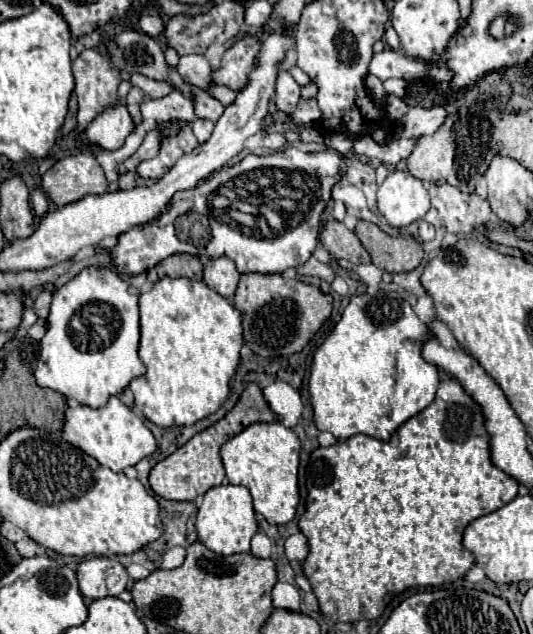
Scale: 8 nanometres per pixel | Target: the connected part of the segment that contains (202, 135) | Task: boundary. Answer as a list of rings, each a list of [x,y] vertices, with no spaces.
[[[196,119],[192,121],[192,131],[200,143],[206,143],[214,131],[214,123],[208,119]]]

